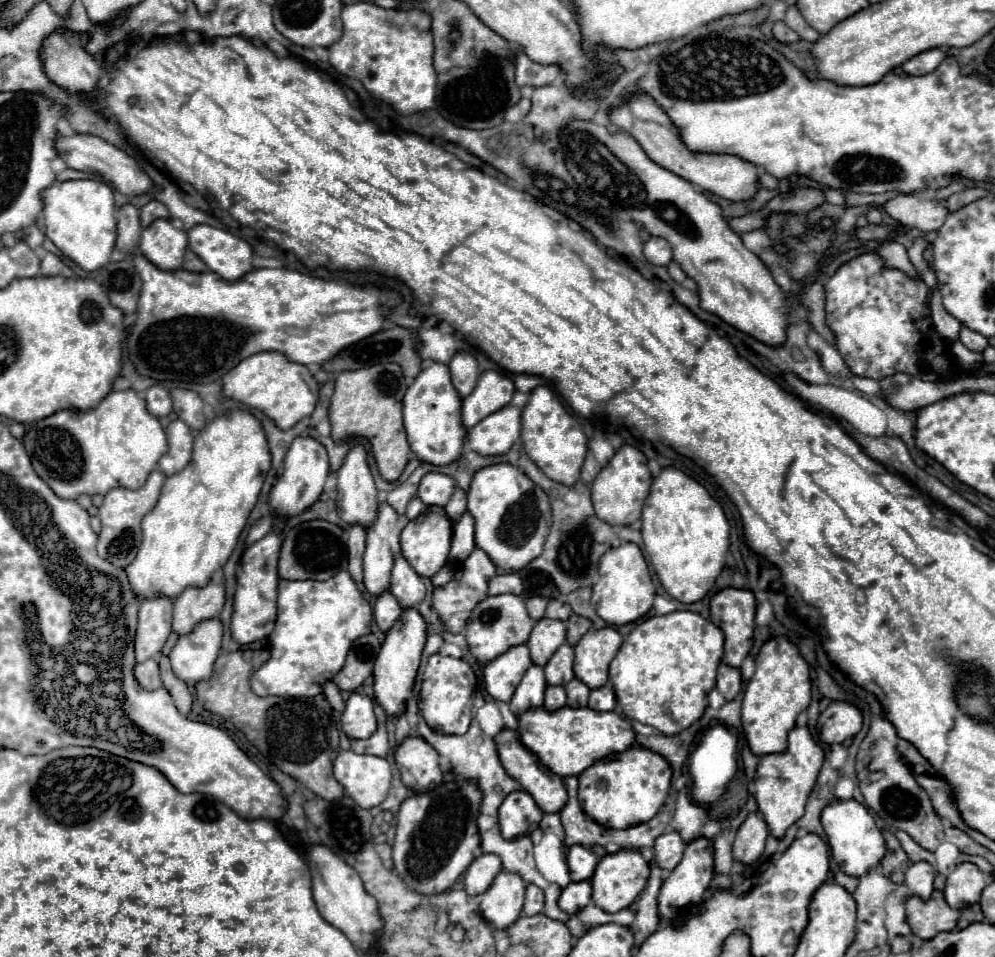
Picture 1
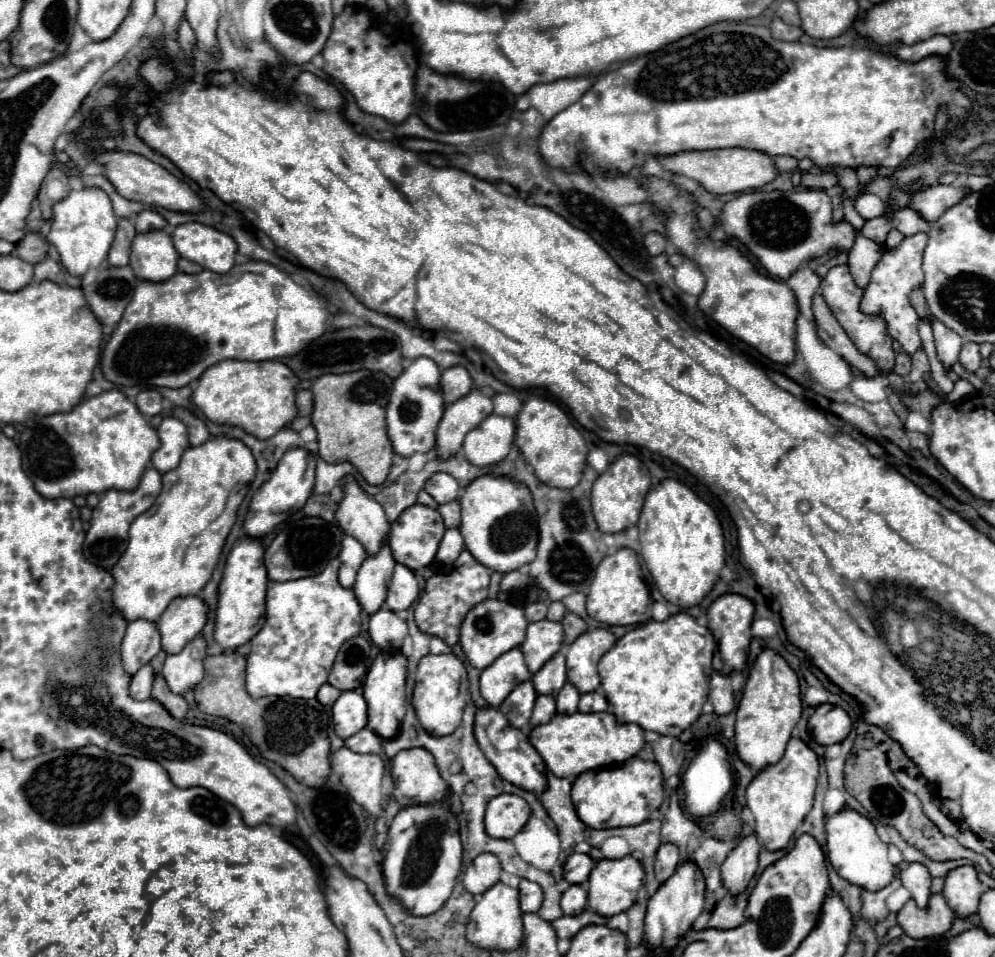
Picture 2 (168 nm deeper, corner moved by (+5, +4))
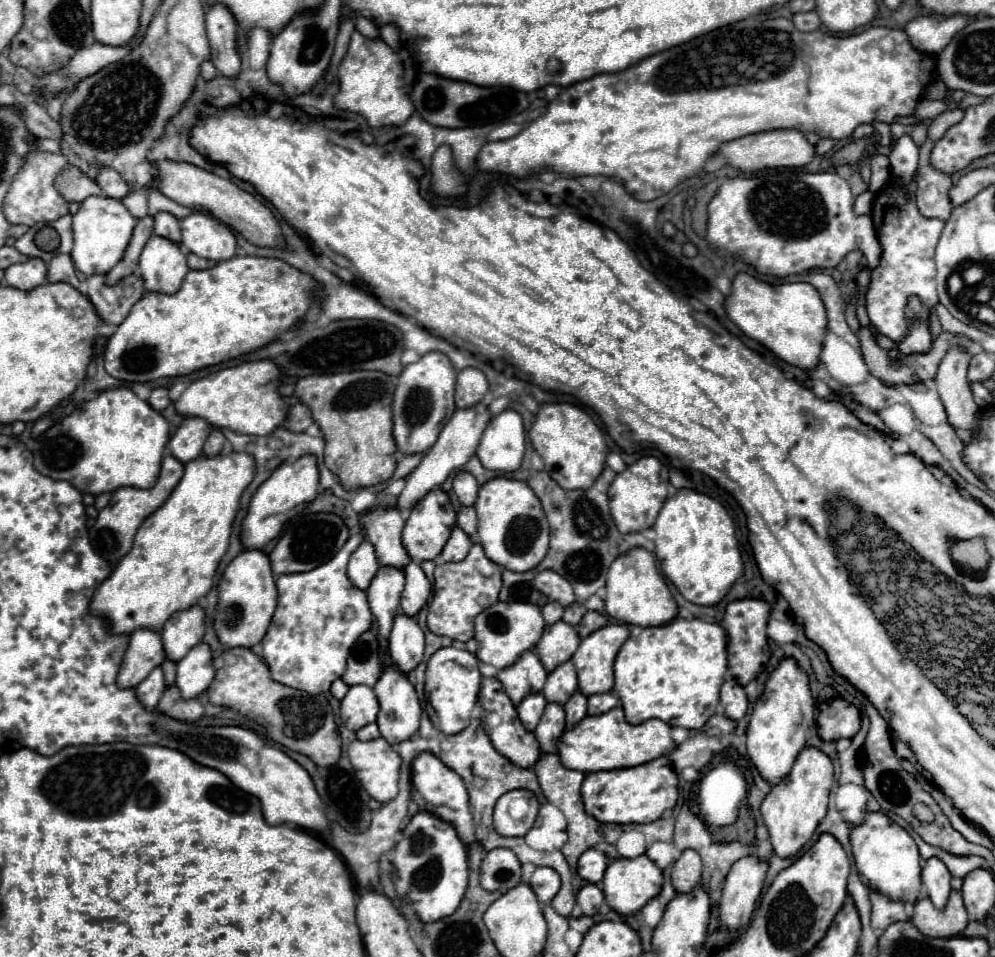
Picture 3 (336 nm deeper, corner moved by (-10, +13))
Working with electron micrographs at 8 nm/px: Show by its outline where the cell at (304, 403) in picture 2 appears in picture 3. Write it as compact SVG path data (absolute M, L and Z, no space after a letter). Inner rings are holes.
M297 403L289 409L289 429L295 431L295 433L301 433L305 431L309 425L313 425L313 415L311 415L311 409L305 405L305 403Z

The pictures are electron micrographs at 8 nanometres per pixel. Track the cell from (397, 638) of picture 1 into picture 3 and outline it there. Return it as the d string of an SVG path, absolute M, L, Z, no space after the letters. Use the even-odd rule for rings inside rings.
M389 665L383 669L383 675L379 677L379 681L373 689L375 689L375 695L379 699L379 707L381 707L379 715L377 715L377 725L379 725L381 735L391 745L401 743L403 739L409 739L419 729L419 719L421 719L421 705L419 705L415 687L409 681L409 677L397 665Z

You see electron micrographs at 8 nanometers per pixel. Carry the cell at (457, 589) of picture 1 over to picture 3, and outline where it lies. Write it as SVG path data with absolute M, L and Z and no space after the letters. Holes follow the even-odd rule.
M473 545L469 555L459 563L441 563L435 569L435 587L433 601L429 605L427 627L435 635L447 635L453 641L469 641L473 637L473 625L479 611L491 607L497 601L501 591L501 573L503 567L485 557L481 545Z

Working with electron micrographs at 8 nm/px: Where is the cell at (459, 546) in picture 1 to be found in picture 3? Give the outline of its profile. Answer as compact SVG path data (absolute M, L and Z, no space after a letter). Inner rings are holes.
M455 527L447 545L441 551L441 559L443 561L463 561L467 557L467 551L471 545L473 545L471 537L463 529Z

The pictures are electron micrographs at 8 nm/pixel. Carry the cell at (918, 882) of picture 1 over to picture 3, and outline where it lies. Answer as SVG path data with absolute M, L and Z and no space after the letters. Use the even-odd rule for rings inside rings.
M927 859L923 869L921 869L922 889L929 891L929 899L933 901L933 905L937 909L943 909L947 899L949 899L949 881L951 881L951 873L947 871L945 863L941 859Z

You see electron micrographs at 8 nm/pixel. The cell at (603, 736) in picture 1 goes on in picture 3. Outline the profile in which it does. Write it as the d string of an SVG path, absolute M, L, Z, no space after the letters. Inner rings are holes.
M615 707L601 715L587 715L575 727L567 729L557 741L557 753L561 763L567 769L591 773L591 771L609 771L619 767L635 767L657 759L675 749L675 743L669 735L669 725L659 719L649 719L639 725L631 725L625 721L623 709Z

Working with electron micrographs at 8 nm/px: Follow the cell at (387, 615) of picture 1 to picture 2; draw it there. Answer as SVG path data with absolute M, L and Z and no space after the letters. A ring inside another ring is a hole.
M378 610L370 616L370 640L382 652L398 652L402 648L404 636L408 634L408 626L402 618L398 618L392 610Z

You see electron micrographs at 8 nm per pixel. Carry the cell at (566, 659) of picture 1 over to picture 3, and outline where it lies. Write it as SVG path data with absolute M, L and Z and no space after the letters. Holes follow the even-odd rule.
M571 661L561 663L549 673L543 687L543 695L549 703L567 703L567 699L577 691L577 673Z

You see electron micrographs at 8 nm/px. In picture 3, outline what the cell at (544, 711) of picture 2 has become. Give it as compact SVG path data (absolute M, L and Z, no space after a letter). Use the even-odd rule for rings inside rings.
M549 703L535 729L535 737L545 753L555 751L555 739L565 731L565 711L559 703Z

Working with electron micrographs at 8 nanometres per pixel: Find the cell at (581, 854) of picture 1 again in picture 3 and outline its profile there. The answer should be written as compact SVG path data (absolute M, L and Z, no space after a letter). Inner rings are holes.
M587 849L579 857L577 873L579 873L579 877L583 877L589 883L601 883L603 873L607 869L607 863L609 863L609 859L607 859L605 853L601 853L597 849Z

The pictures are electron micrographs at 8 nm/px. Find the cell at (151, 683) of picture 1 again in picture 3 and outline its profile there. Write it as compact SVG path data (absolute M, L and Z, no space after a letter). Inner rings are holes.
M155 667L155 669L147 675L147 679L143 679L143 681L137 685L137 697L139 697L139 701L141 701L147 709L153 709L153 707L159 703L163 691L165 691L165 681L163 681L163 671L161 671L161 667Z

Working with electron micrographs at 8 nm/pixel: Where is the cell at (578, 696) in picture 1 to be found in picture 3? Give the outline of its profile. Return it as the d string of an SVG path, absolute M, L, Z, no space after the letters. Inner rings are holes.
M575 691L563 707L567 713L567 727L571 727L571 723L579 723L579 719L587 715L587 697L581 691Z

